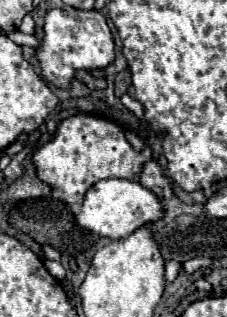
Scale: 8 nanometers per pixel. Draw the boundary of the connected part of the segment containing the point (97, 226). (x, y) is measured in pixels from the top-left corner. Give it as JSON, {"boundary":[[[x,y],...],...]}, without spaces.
{"boundary":[[[108,178],[108,180],[96,182],[86,192],[80,214],[76,214],[76,224],[92,234],[120,240],[120,238],[128,238],[136,228],[140,228],[148,222],[158,222],[160,218],[162,218],[162,204],[156,194],[146,190],[136,180]]]}

